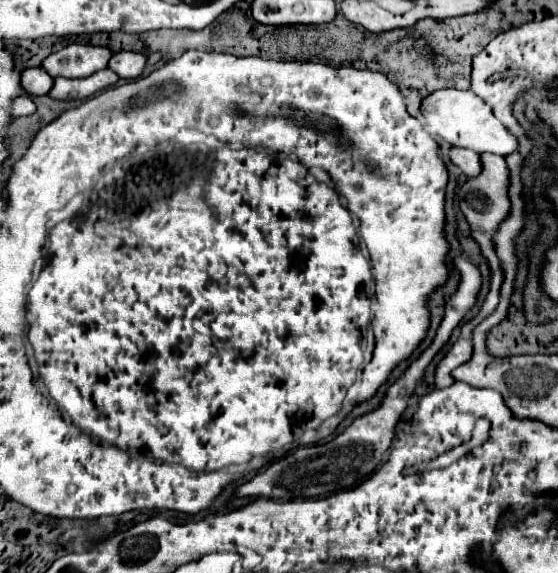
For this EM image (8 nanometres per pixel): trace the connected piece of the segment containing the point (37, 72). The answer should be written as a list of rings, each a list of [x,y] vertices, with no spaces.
[[[28,67],[20,73],[20,83],[30,95],[46,95],[52,89],[54,79],[42,67]]]

